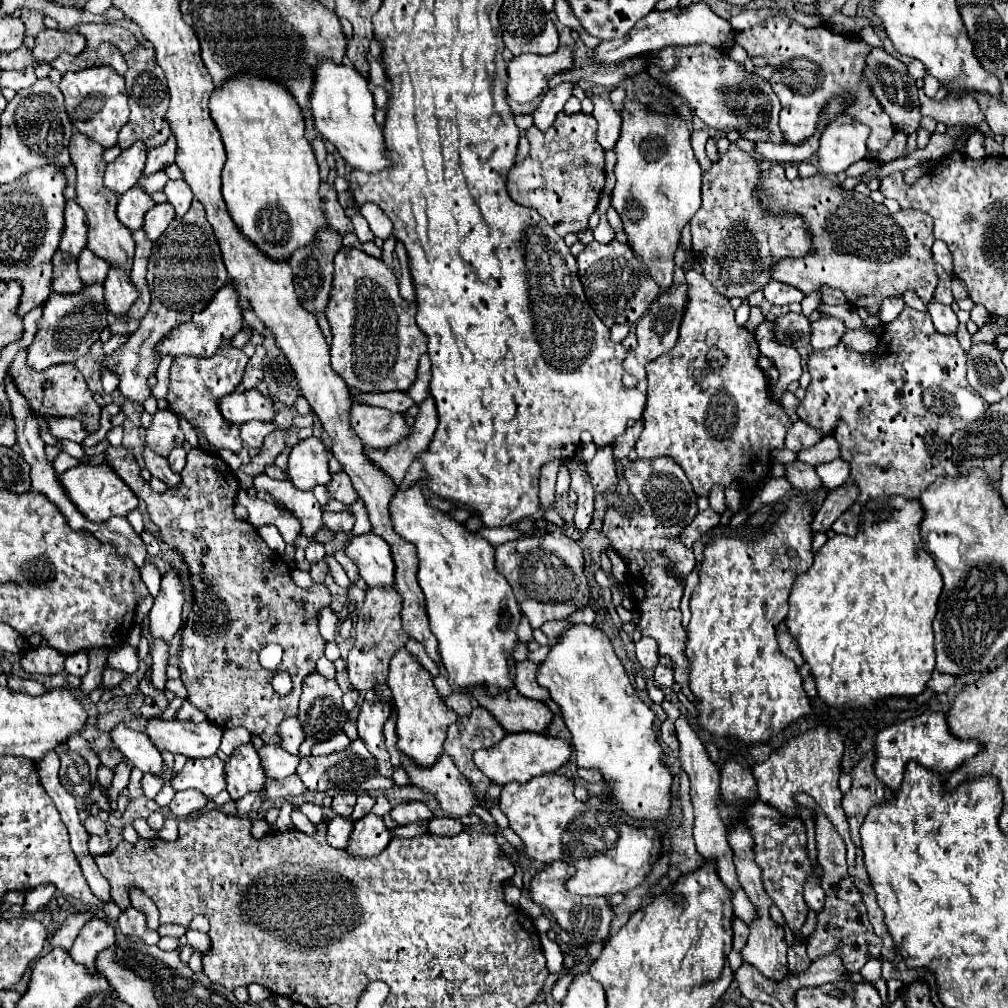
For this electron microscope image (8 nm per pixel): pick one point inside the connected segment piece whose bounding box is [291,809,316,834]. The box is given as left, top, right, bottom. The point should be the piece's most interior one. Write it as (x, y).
(299, 820)

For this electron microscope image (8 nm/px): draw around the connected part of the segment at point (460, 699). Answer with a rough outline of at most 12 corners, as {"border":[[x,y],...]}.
{"border":[[450,694],[446,706],[458,716],[472,712],[470,696]]}

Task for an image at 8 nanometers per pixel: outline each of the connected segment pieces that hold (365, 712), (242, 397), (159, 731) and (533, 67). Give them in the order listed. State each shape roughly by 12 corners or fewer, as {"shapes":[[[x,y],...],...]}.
{"shapes":[[[364,702],[356,720],[358,736],[376,756],[380,774],[393,766],[382,728],[392,706]],[[258,390],[232,392],[218,400],[232,424],[270,422],[274,404]],[[146,720],[160,752],[214,756],[222,728],[212,722]],[[568,48],[548,56],[514,56],[506,96],[532,102],[556,72],[572,68]]]}

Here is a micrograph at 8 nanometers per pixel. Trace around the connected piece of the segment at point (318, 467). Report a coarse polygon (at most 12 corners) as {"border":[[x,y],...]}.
{"border":[[324,442],[292,446],[286,474],[298,490],[328,484]]}

